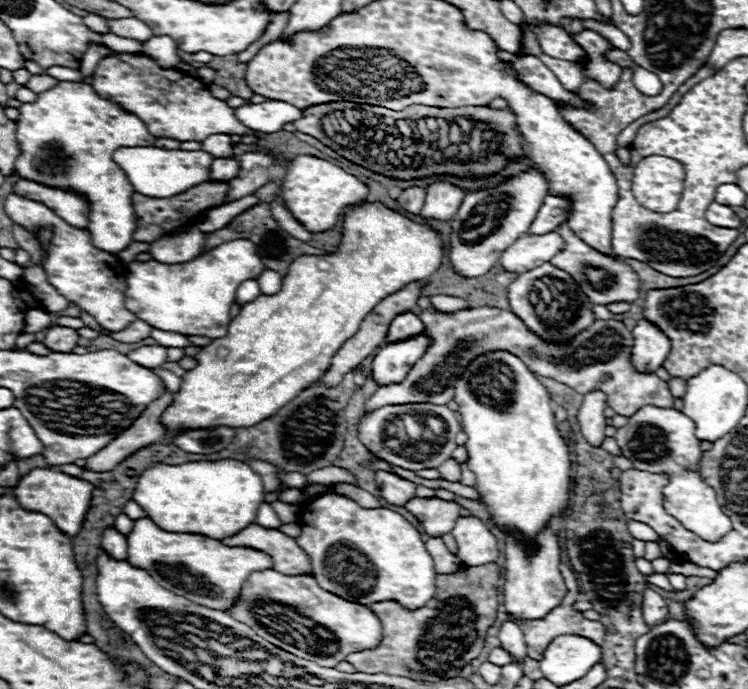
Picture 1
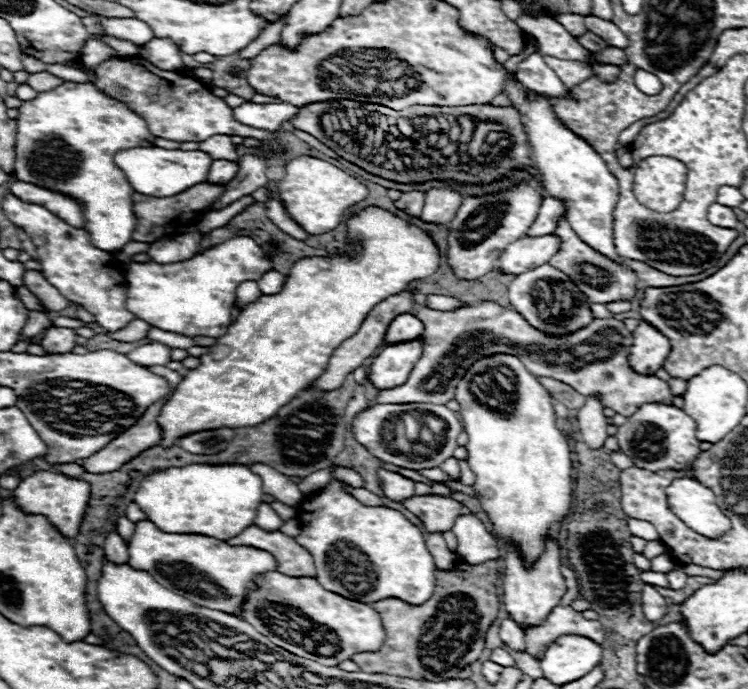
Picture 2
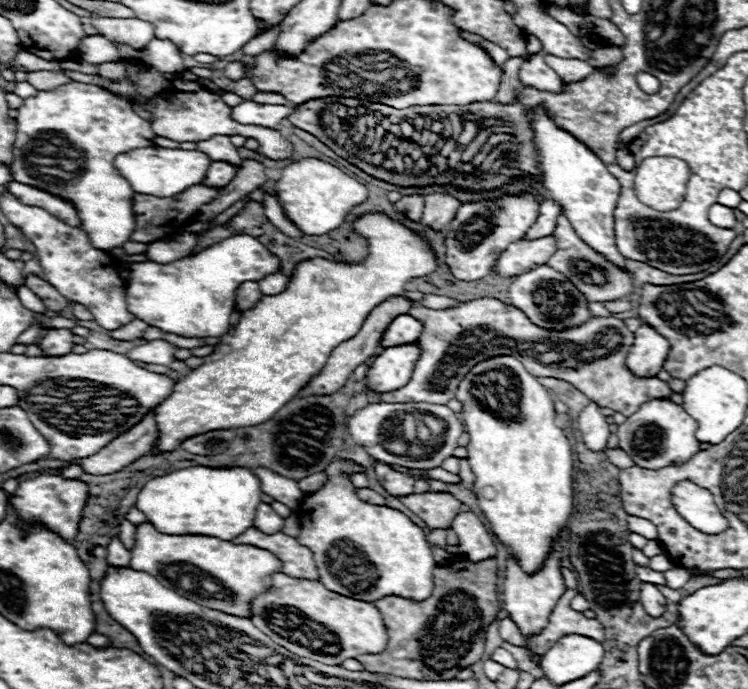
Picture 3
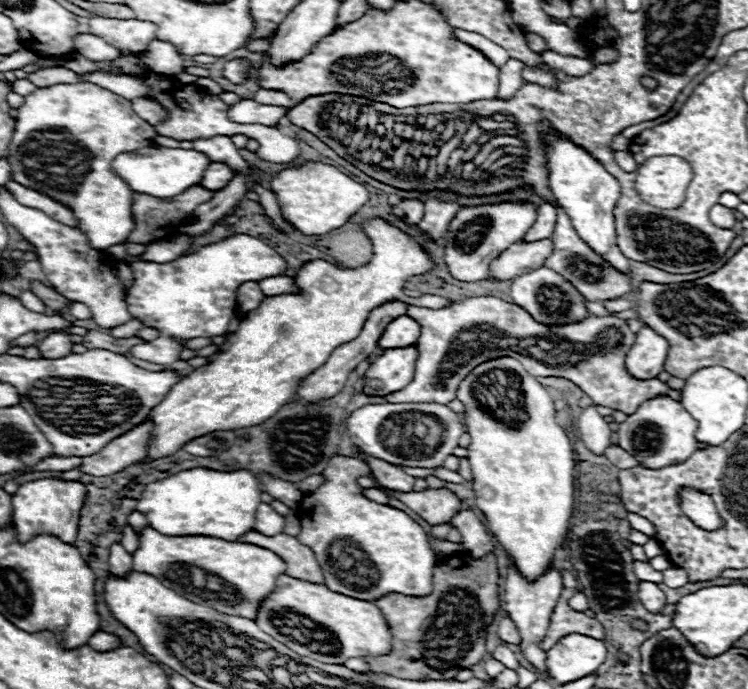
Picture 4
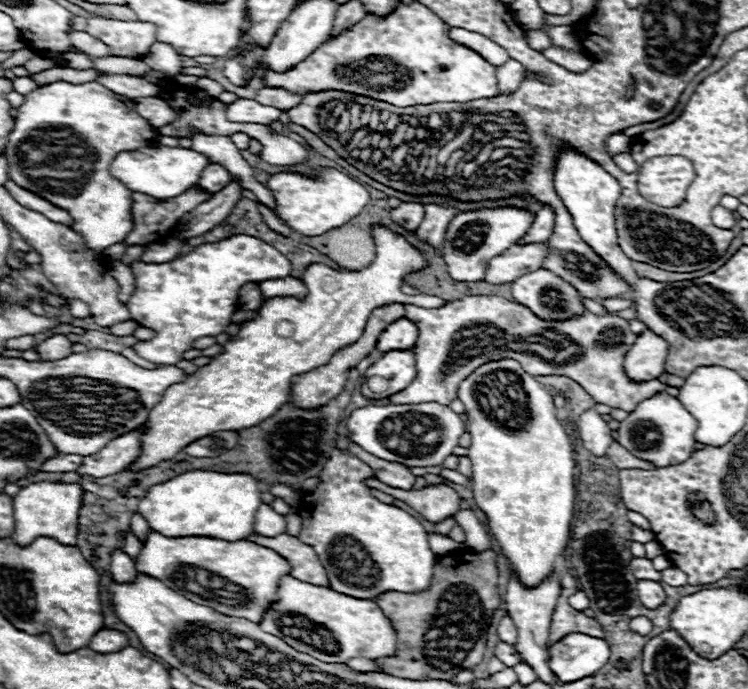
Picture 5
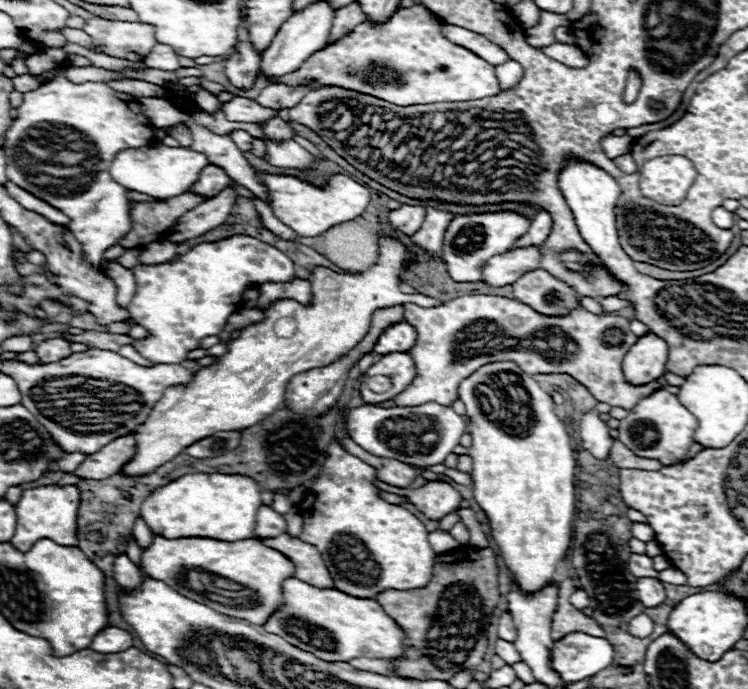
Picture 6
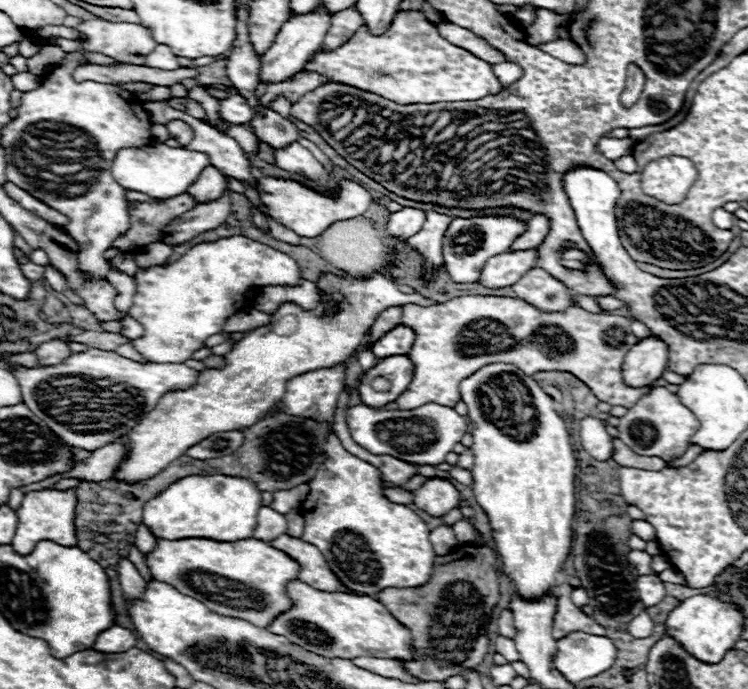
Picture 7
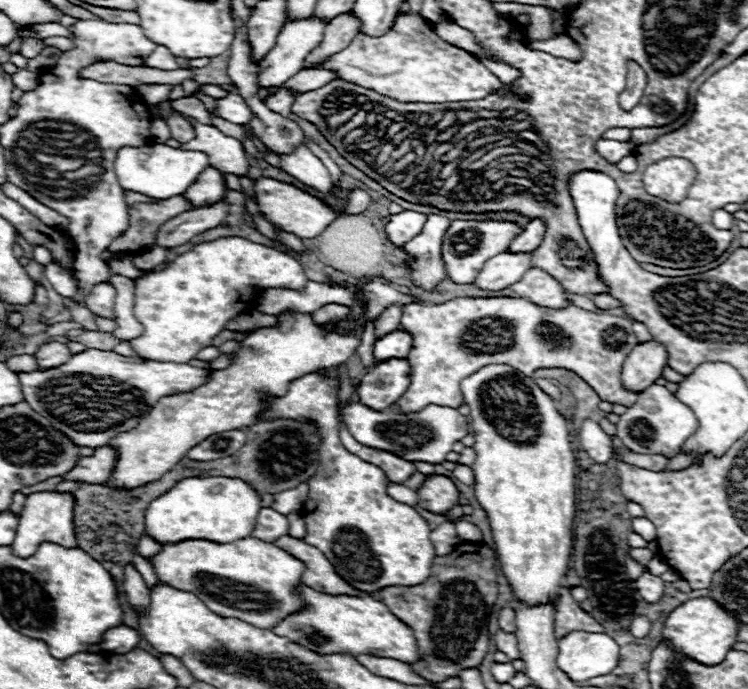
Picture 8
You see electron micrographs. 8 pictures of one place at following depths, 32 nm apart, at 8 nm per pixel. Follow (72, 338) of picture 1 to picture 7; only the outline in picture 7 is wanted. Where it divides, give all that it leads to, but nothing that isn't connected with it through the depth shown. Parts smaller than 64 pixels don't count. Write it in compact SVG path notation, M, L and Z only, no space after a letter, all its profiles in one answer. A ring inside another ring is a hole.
M48 340L48 342L42 342L34 352L36 352L38 362L42 366L58 364L58 362L66 360L72 354L70 348L68 348L68 342L64 342L64 340Z

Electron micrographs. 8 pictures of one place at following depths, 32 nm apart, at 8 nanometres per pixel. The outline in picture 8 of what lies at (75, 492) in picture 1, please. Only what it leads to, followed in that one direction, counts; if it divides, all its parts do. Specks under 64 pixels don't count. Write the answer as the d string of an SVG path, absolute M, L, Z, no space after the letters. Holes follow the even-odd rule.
M34 492L26 496L24 512L18 518L18 530L12 542L12 552L16 556L32 556L40 542L54 542L64 548L76 546L74 536L74 494L66 492Z

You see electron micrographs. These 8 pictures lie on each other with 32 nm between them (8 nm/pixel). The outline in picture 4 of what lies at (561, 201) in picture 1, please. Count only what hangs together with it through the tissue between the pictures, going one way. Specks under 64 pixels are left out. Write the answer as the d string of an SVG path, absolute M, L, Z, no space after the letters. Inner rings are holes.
M542 202L538 208L538 218L532 224L532 228L526 232L524 240L542 240L552 236L556 216L558 216L558 206L554 206L552 202Z

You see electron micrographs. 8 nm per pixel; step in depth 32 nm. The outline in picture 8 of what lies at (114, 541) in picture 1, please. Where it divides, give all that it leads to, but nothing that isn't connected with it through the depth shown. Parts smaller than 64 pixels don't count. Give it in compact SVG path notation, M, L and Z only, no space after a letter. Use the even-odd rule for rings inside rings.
M134 566L124 568L124 592L126 592L126 598L130 604L134 604L134 606L148 604L146 582L142 580L142 576L136 572Z

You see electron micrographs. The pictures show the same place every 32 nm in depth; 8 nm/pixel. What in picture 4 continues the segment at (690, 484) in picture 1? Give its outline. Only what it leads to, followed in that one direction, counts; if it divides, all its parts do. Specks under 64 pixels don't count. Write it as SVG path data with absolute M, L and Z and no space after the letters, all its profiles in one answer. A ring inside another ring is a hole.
M658 396L640 404L640 408L620 424L618 446L632 454L644 468L656 470L680 464L698 450L698 442L694 438L696 428L698 422L682 408L680 402L672 400L670 396ZM684 486L680 490L680 510L702 530L720 530L724 526L724 520L716 512L716 506L712 504L710 496L706 492L700 492L698 488Z

